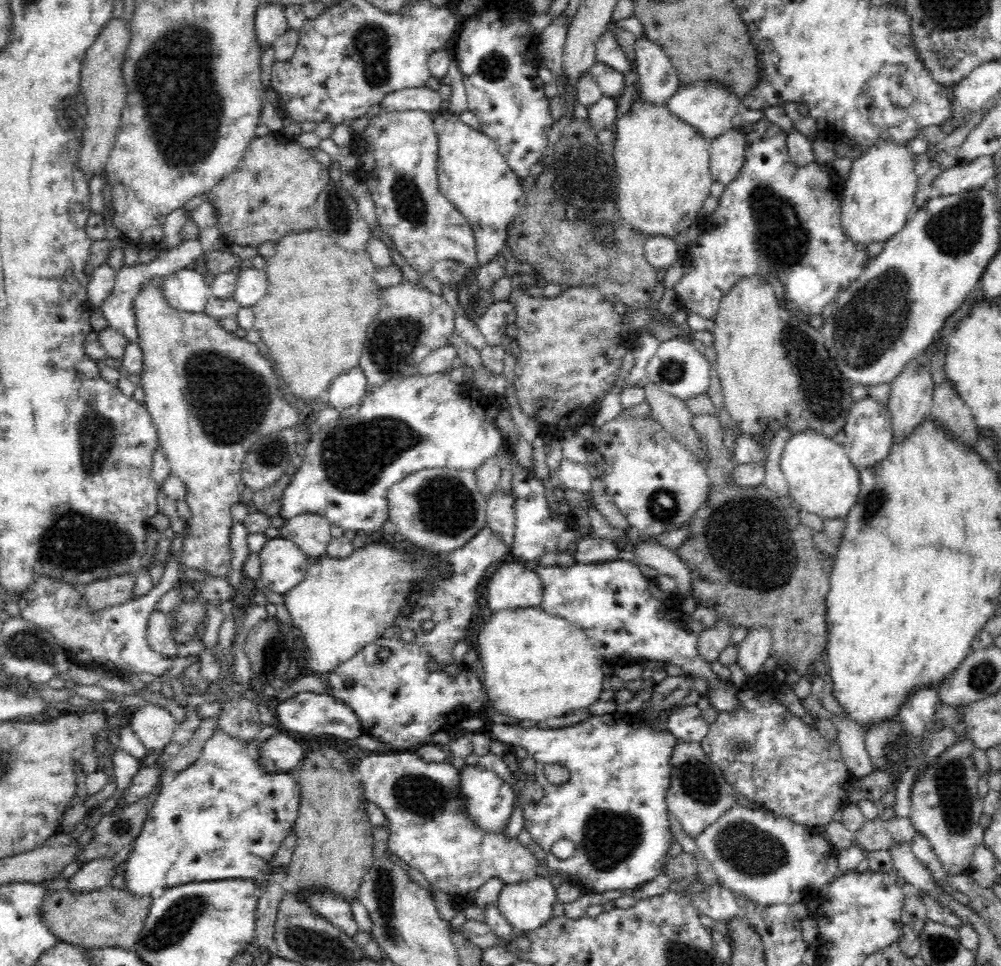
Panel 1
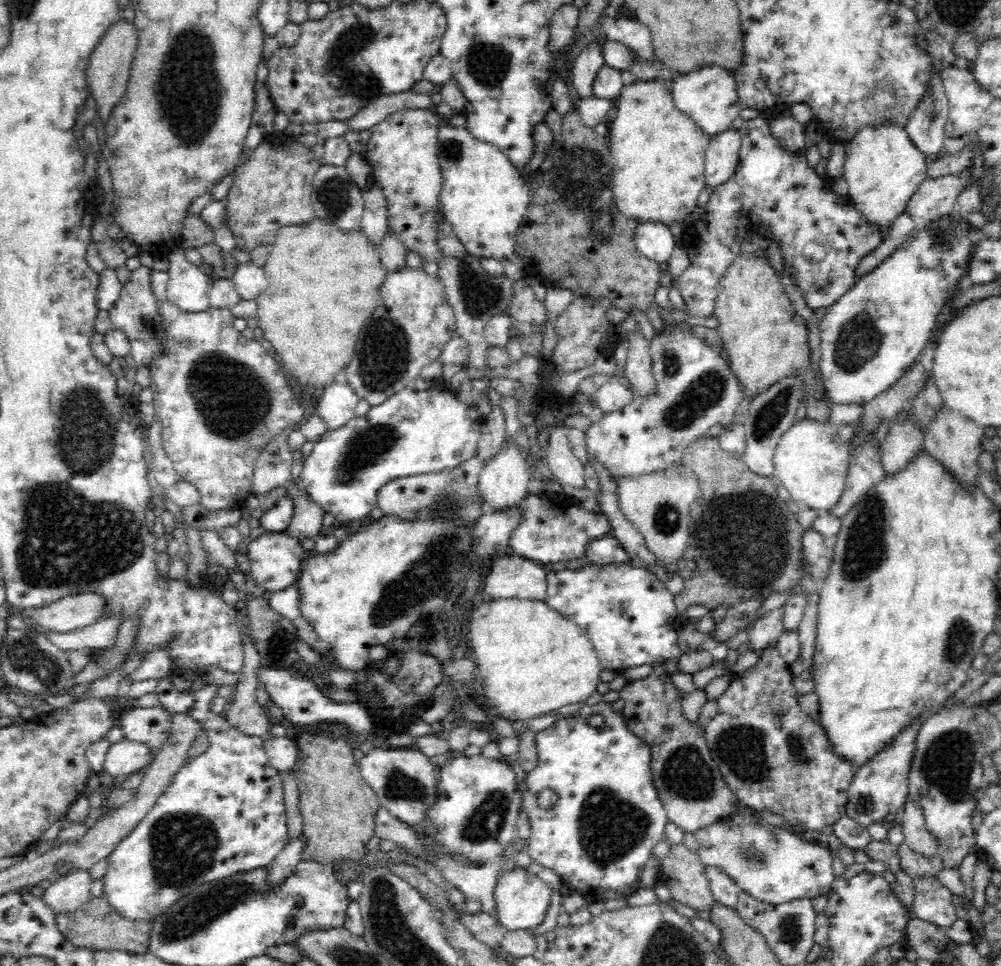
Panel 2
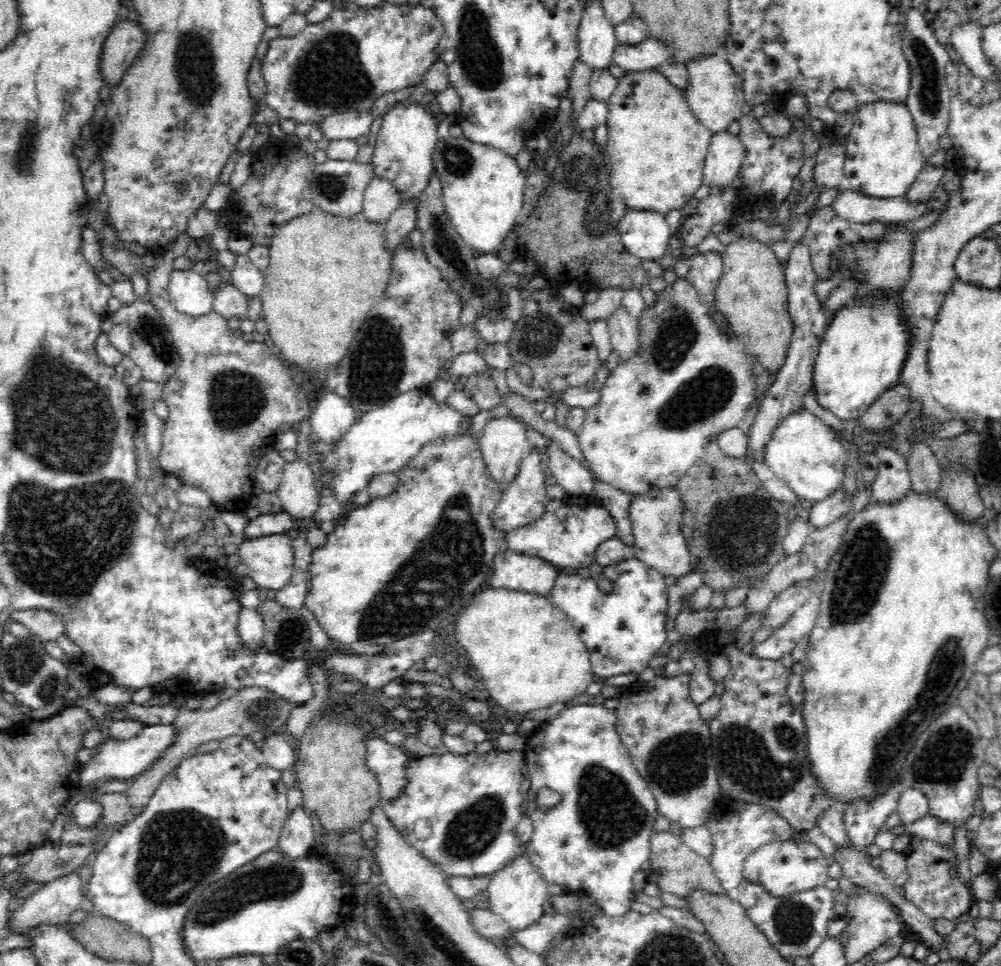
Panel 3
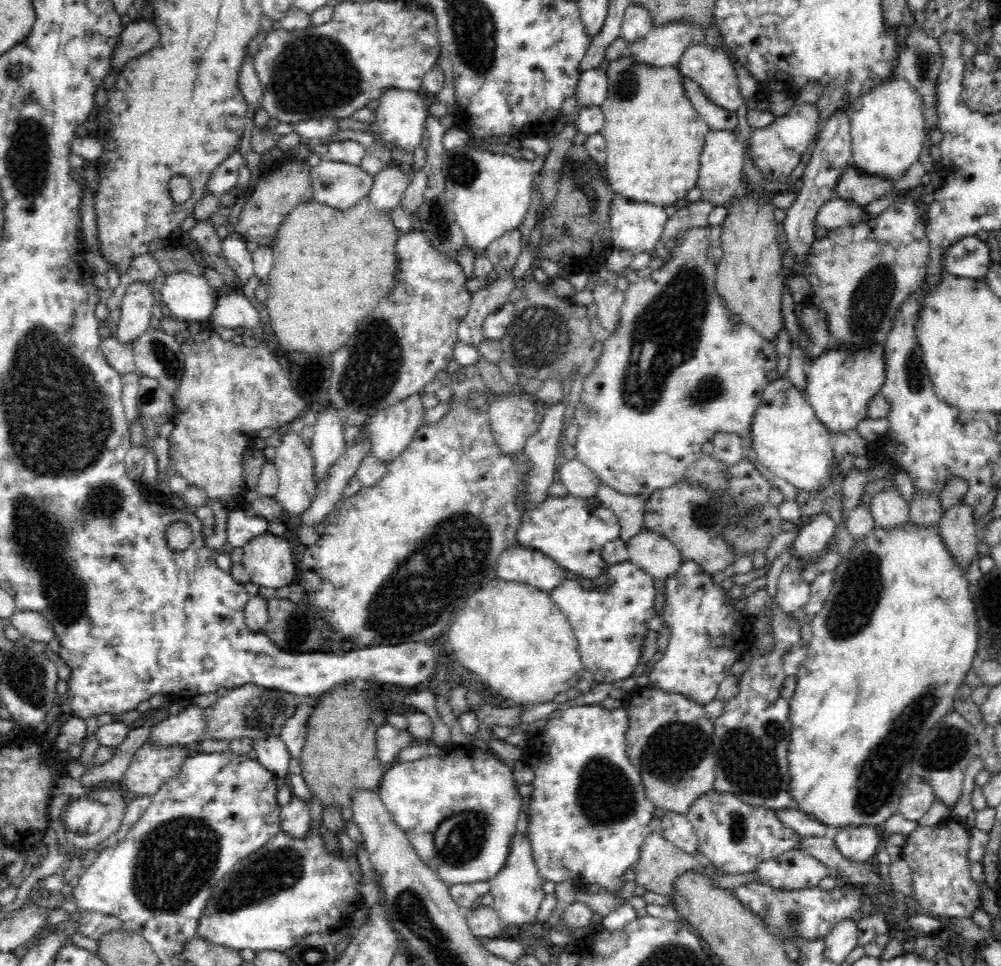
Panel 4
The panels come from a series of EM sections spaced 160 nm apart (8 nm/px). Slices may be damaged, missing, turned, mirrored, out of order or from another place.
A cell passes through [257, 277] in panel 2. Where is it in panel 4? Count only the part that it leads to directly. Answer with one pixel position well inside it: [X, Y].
[235, 251]

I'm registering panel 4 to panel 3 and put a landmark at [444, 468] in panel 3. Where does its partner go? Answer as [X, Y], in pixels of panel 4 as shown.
[444, 468]

